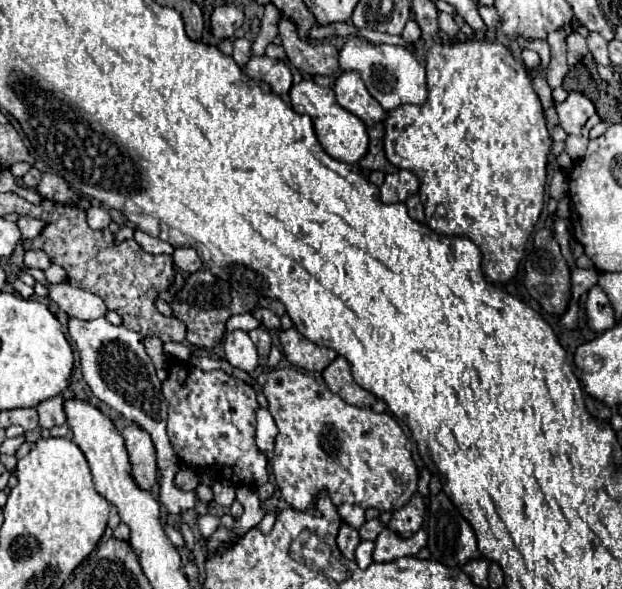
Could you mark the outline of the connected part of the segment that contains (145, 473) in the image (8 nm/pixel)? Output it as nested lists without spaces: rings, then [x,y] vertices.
[[[137,424],[127,426],[121,434],[125,438],[125,446],[131,460],[131,474],[137,486],[143,490],[151,490],[151,486],[159,480],[157,456],[151,436]]]

